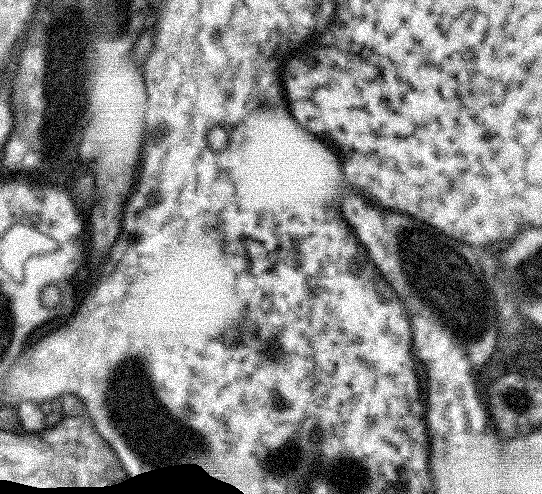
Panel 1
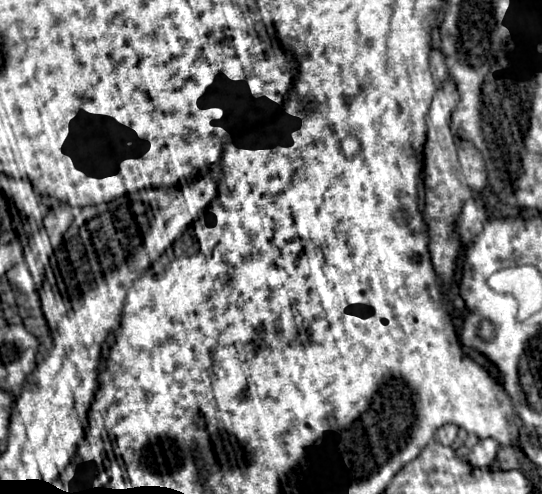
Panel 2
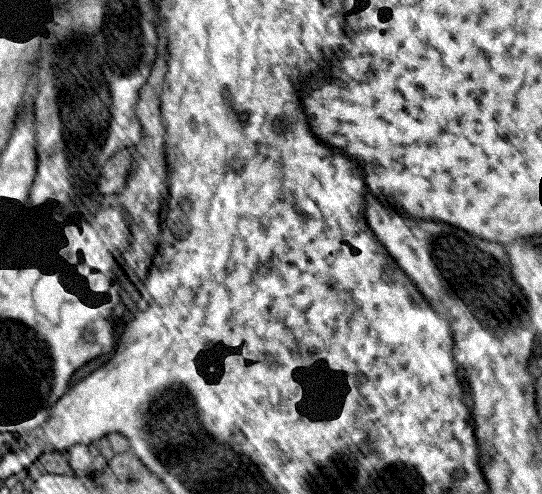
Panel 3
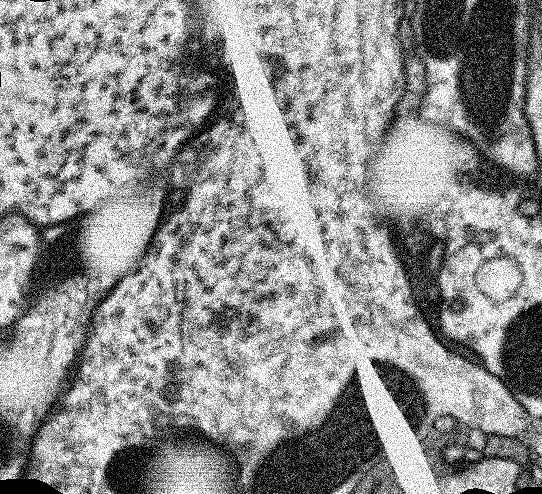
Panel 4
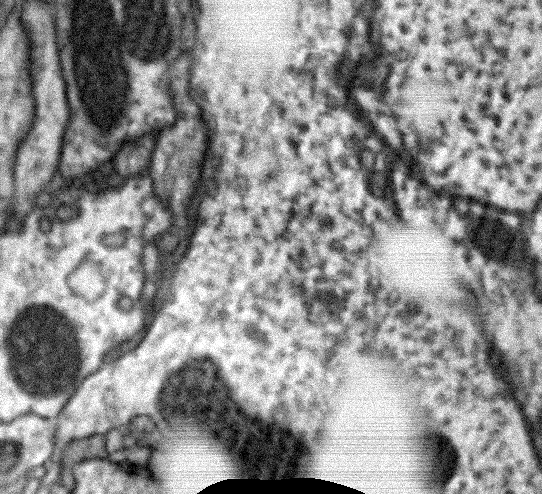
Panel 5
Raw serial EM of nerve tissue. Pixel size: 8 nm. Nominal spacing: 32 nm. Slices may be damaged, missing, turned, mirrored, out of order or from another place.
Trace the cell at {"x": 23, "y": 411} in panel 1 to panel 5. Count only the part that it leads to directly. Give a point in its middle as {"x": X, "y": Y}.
{"x": 113, "y": 441}

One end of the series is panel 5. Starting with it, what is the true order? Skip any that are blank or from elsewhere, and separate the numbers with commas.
5, 4, 3, 2, 1

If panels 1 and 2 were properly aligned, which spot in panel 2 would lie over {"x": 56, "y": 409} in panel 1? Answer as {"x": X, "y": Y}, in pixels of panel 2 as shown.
{"x": 460, "y": 441}

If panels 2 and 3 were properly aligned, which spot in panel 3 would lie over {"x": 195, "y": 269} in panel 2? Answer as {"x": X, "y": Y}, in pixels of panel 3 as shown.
{"x": 383, "y": 297}

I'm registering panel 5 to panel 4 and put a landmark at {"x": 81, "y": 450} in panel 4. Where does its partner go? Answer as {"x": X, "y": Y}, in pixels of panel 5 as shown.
{"x": 480, "y": 435}

